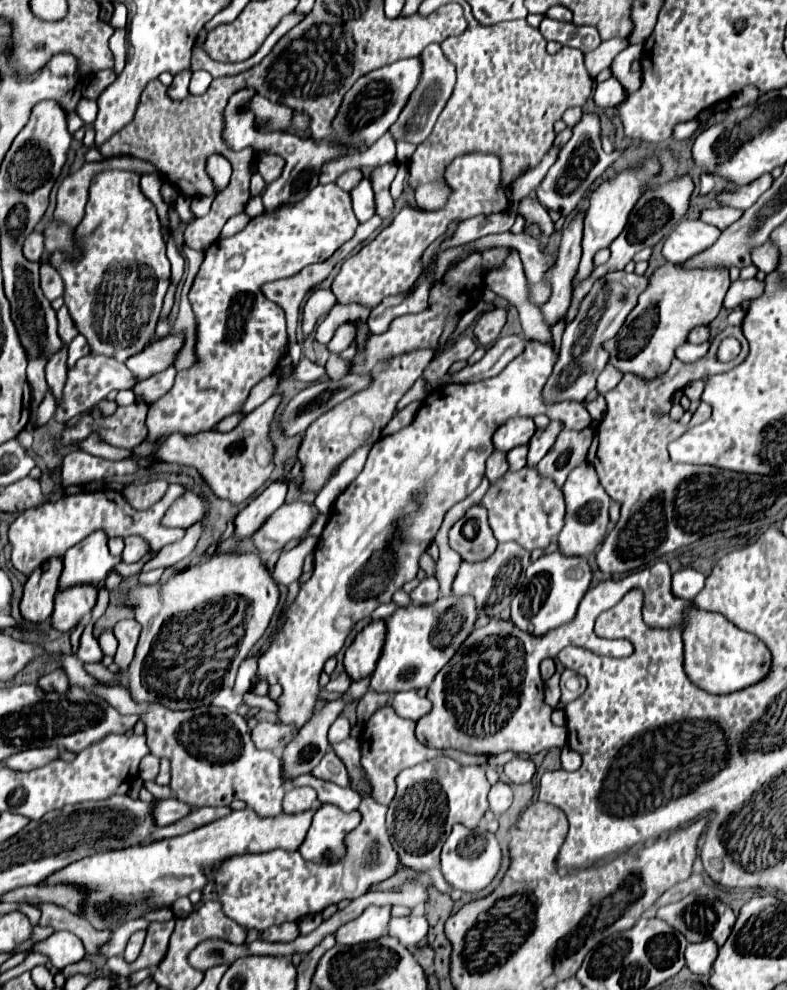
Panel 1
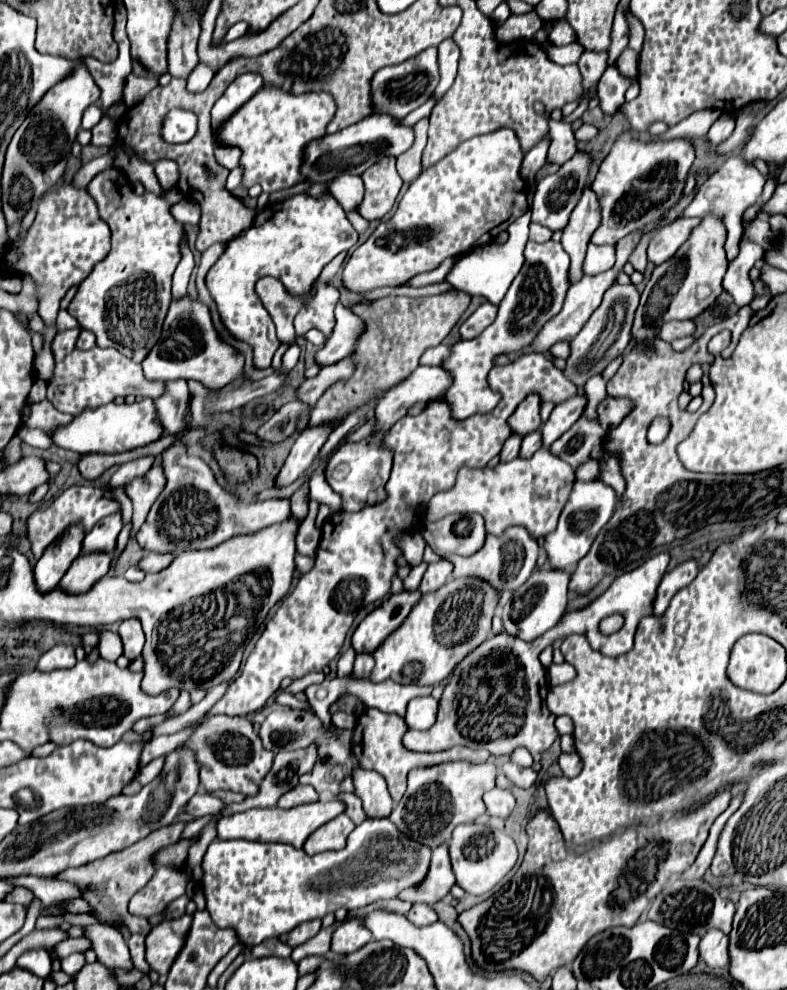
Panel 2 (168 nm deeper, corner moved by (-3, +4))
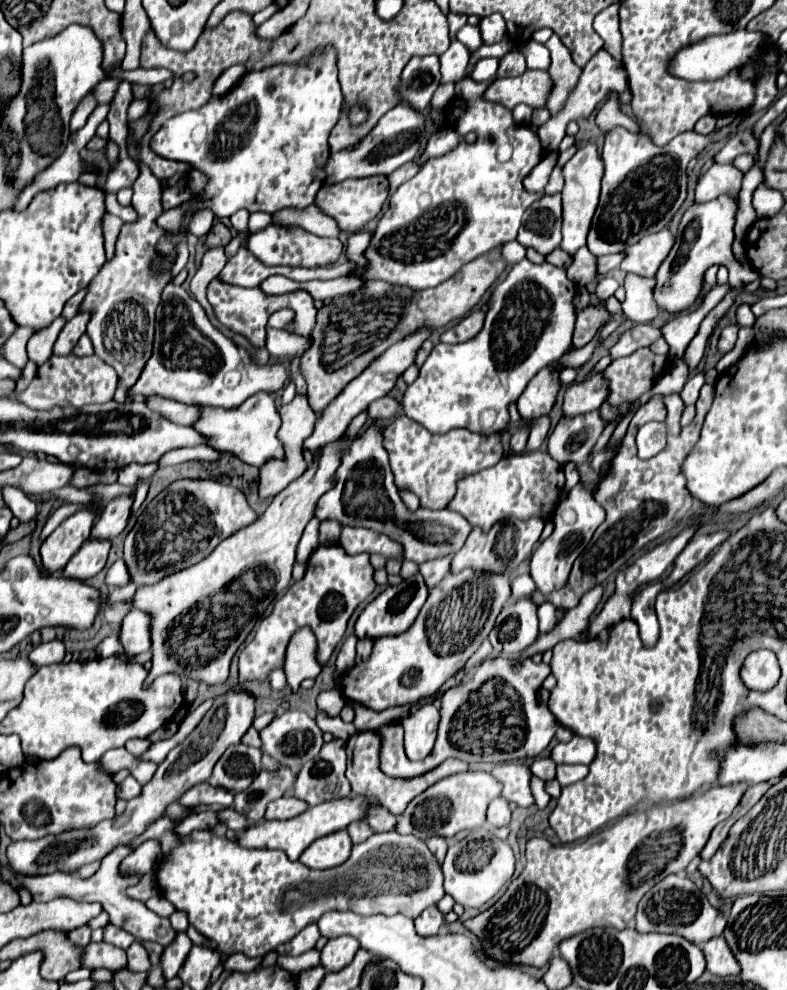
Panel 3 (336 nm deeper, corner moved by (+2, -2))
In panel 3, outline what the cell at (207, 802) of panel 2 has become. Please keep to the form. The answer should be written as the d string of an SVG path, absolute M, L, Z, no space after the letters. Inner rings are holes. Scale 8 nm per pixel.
M223 808L223 810L219 810L219 812L217 812L217 818L219 818L221 824L225 824L227 828L231 828L231 830L235 830L235 832L239 832L239 830L243 830L243 828L249 826L249 820L247 820L243 814L235 812L233 808Z

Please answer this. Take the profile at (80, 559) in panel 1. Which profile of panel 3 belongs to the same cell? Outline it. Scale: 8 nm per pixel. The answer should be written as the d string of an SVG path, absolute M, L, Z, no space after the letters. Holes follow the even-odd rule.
M119 496L119 498L111 500L99 514L97 522L93 524L91 538L113 540L125 528L127 518L131 514L131 504L133 504L133 498L129 498L129 496Z

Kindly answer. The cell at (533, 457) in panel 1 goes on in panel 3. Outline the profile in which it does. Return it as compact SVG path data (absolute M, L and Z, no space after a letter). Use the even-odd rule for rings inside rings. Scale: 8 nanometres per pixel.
M593 376L585 382L575 382L567 388L563 400L563 418L575 418L597 410L607 396L607 382L603 376Z

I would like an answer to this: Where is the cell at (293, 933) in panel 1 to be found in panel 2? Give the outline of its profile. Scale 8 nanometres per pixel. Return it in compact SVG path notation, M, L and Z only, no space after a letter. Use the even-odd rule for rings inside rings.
M312 920L312 922L306 922L306 924L296 926L296 928L294 928L294 930L290 930L288 934L282 934L282 936L280 936L280 940L282 940L282 942L286 942L288 946L296 948L296 946L304 944L306 940L310 940L312 936L316 936L320 928L322 928L322 922L320 922L320 920Z

